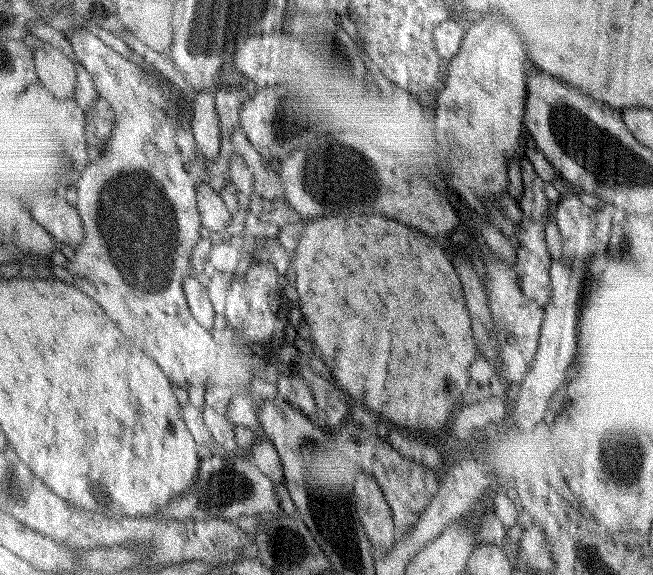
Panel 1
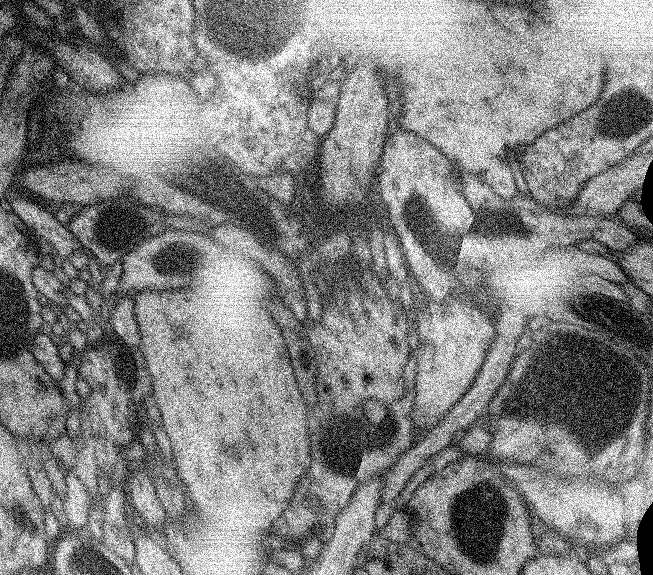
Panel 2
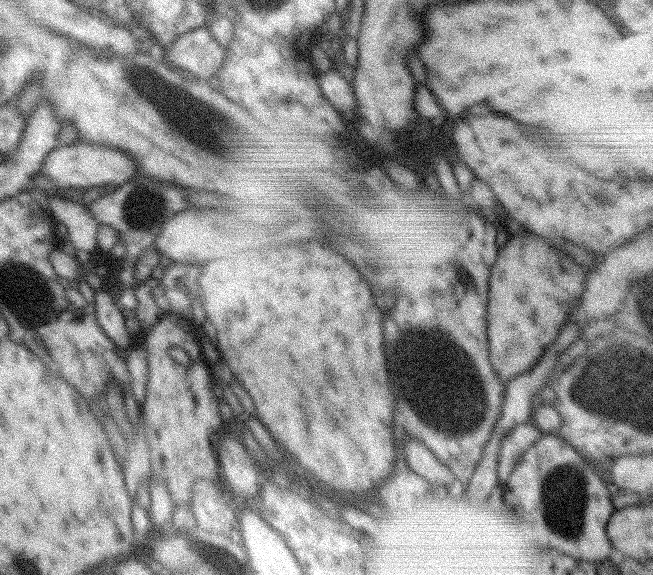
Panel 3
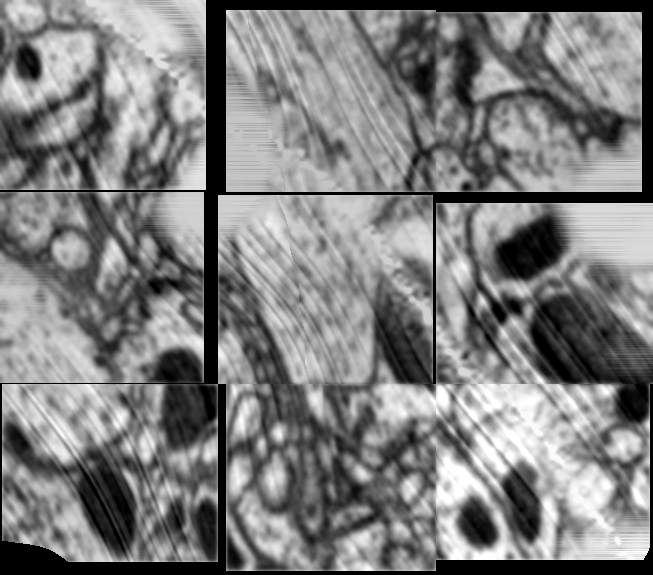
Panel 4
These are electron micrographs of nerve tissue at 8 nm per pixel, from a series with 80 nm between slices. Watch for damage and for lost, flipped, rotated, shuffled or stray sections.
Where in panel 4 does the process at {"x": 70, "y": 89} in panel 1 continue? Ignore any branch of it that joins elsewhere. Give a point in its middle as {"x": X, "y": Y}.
{"x": 26, "y": 15}

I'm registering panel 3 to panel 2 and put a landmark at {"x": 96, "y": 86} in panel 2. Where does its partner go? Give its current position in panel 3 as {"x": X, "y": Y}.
{"x": 130, "y": 63}

